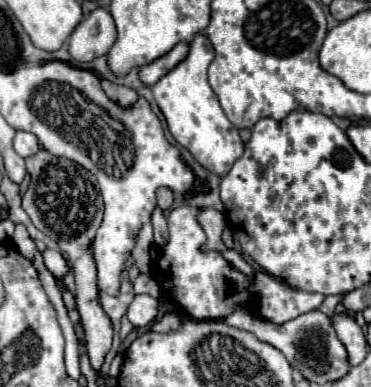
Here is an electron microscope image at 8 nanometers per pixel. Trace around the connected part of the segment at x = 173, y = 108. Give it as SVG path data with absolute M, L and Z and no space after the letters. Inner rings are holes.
M196 36L190 42L188 58L182 60L174 70L162 76L154 86L152 94L162 110L168 130L174 140L184 146L208 172L216 176L226 176L232 164L242 156L244 142L238 134L238 128L226 118L214 90L208 84L208 66L214 60L214 48L206 36Z

